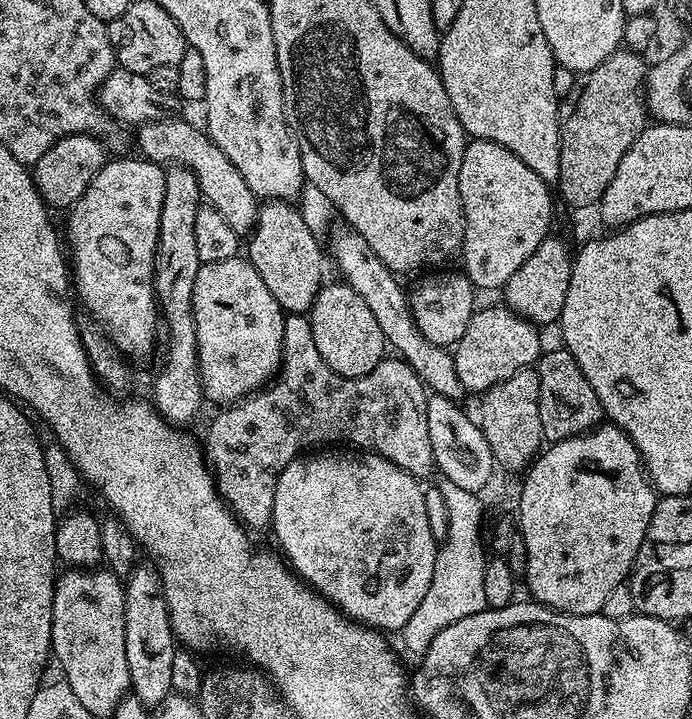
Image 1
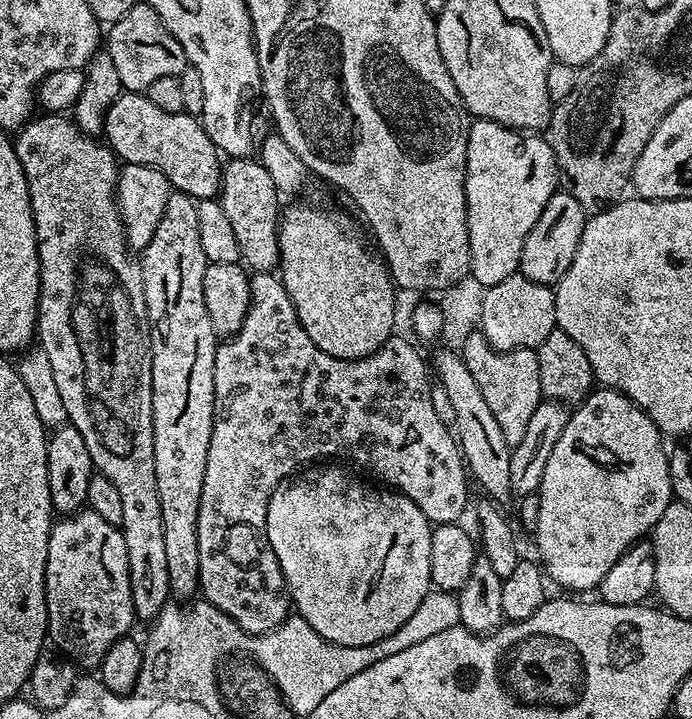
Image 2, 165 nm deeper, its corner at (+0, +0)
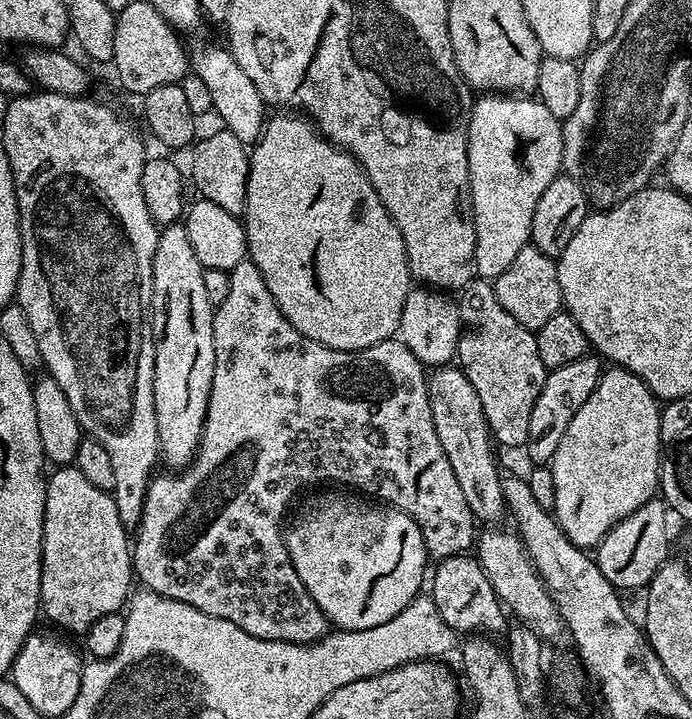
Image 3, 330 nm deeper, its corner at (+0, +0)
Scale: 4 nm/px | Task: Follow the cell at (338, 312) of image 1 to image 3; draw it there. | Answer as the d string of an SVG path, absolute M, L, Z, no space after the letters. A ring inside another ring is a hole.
M276 114L267 121L260 139L251 145L248 157L248 185L246 186L246 202L242 213L244 234L248 237L247 255L258 266L262 278L266 282L266 290L274 298L278 310L306 338L318 342L327 348L342 350L343 352L357 352L363 348L374 346L383 340L391 340L399 333L402 310L406 303L409 289L413 287L414 277L408 271L408 255L406 246L402 242L402 234L398 226L392 221L392 216L386 206L378 198L374 186L369 182L360 163L343 148L337 148L324 136L321 136L316 125L309 122L300 114Z

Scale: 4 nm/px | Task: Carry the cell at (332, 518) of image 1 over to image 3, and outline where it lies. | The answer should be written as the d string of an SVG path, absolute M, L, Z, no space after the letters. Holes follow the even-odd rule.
M324 492L321 496L310 497L296 513L291 513L292 521L290 516L282 535L290 554L290 562L302 586L306 586L310 598L318 602L329 625L353 632L382 626L382 622L390 622L394 614L402 614L402 610L406 610L406 606L410 606L410 602L421 595L423 588L420 587L423 584L425 587L424 567L430 564L430 557L428 547L424 545L422 530L418 530L414 518L399 508L369 502L356 494L348 495L352 496L343 496L340 492Z

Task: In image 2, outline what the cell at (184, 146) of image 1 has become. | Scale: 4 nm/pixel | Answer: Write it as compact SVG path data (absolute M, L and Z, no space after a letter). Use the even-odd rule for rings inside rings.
M125 91L108 107L103 135L108 147L124 164L157 168L175 191L184 192L197 202L219 197L222 153L197 117L185 111L161 110L150 102L148 95Z

